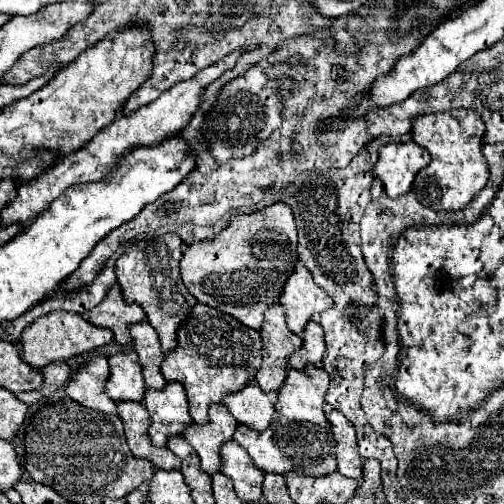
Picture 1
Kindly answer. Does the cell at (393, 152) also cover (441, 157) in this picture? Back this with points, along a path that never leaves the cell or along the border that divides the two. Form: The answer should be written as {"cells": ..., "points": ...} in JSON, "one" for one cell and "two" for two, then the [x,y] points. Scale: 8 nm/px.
{"cells":"two","points":[[411,190],[418,171],[427,167],[431,161],[428,151],[412,140]]}

